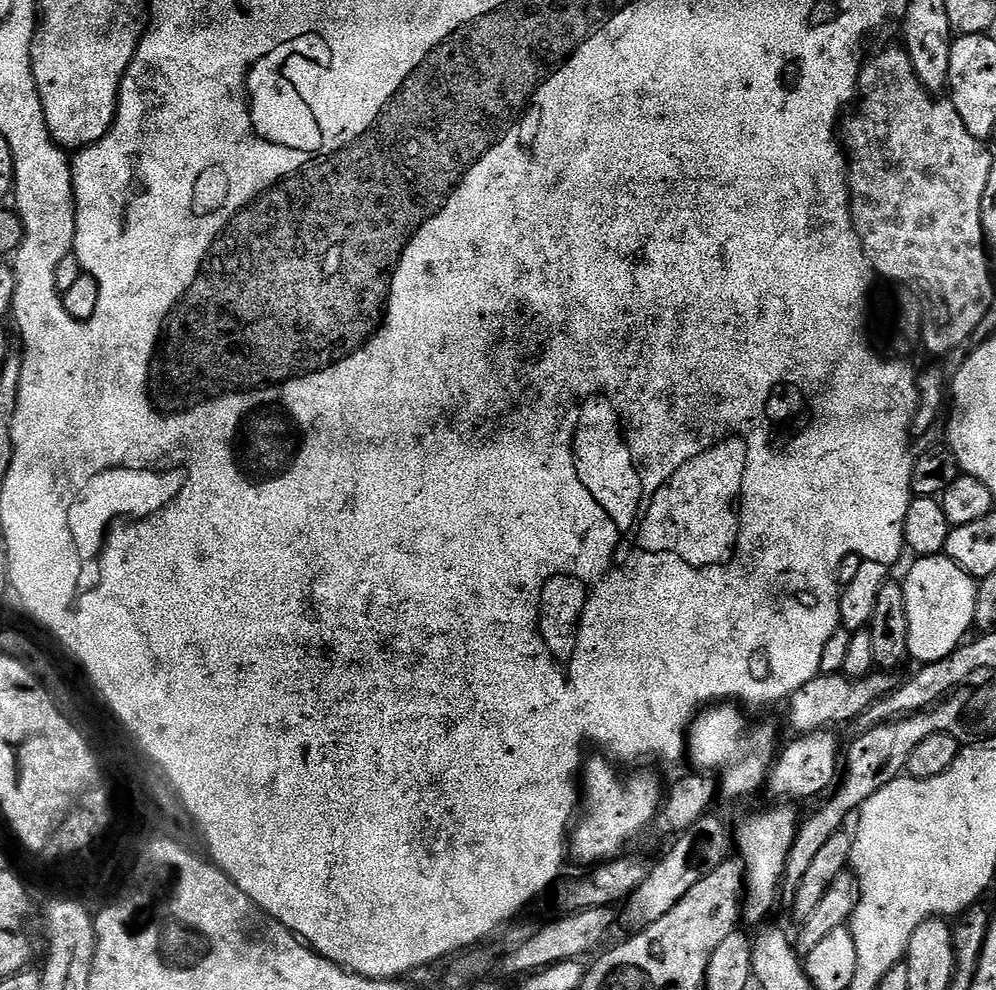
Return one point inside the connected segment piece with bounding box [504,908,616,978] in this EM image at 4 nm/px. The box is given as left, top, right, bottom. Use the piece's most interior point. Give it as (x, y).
(576, 935)

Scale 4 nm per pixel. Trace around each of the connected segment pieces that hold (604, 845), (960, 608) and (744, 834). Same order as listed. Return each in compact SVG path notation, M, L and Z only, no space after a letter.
M599 759L583 765L582 811L570 832L571 859L589 866L617 859L631 840L657 823L662 807L662 788L660 792L659 782L650 773L636 770L633 776L619 776L607 759Z
M941 554L921 556L902 580L906 594L906 618L910 618L909 657L921 665L937 664L961 647L964 635L973 631L977 581L967 576L953 560Z
M776 806L761 816L754 816L746 821L740 829L735 829L734 844L740 853L738 859L744 866L746 881L746 895L742 905L742 916L745 921L760 924L772 912L776 904L776 895L782 892L784 868L786 858L790 854L790 846L794 846L798 819L796 820L795 807Z

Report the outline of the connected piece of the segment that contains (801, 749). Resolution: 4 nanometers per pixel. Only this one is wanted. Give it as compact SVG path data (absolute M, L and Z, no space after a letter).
M832 730L809 732L792 738L796 740L790 741L785 748L783 745L766 777L766 792L777 796L780 799L777 801L780 802L812 800L815 796L822 795L824 791L827 793L837 783L838 769L842 764L842 746L840 750L836 734Z

